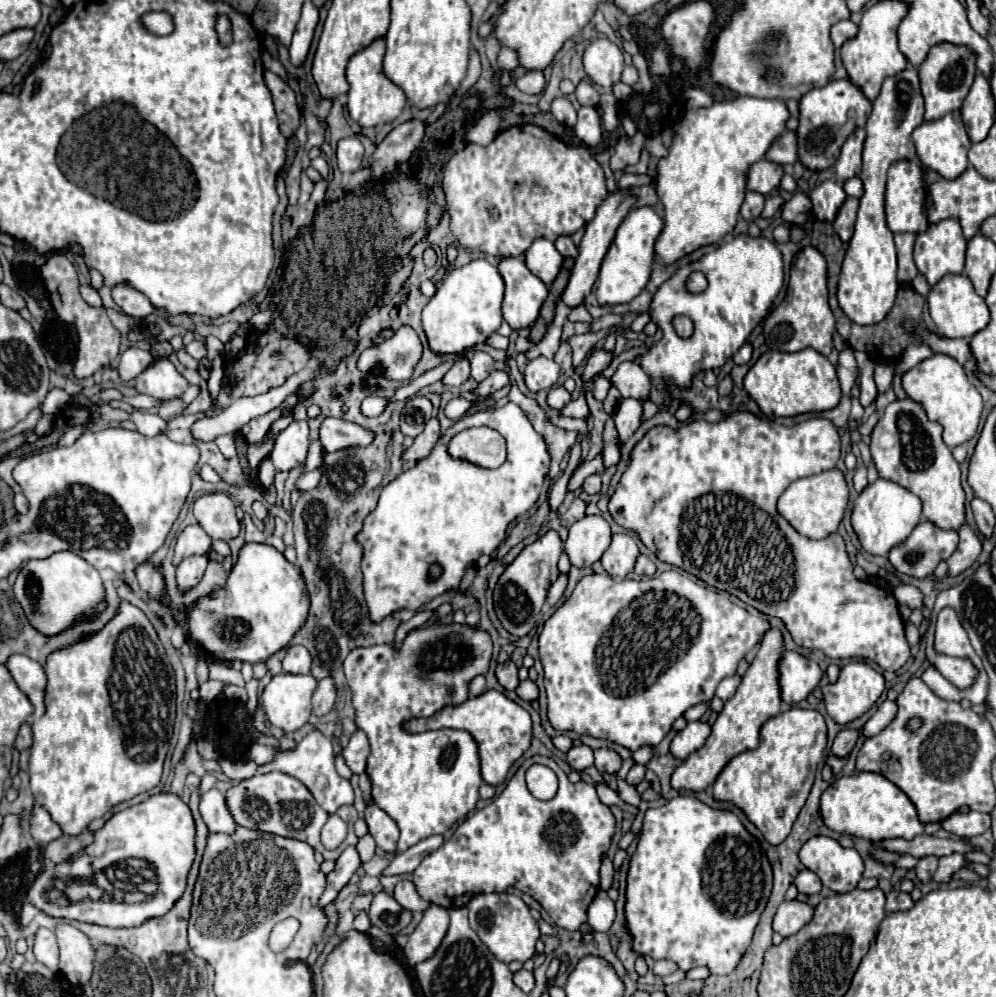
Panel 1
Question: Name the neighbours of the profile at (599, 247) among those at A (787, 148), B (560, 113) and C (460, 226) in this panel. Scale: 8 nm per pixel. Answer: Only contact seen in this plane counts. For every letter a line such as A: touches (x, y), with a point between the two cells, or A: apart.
A: apart
B: apart
C: touches (596, 210)

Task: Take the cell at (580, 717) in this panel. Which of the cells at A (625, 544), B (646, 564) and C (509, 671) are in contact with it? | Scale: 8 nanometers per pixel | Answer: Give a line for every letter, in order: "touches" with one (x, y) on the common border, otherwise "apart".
A: touches (616, 577)
B: touches (646, 576)
C: apart

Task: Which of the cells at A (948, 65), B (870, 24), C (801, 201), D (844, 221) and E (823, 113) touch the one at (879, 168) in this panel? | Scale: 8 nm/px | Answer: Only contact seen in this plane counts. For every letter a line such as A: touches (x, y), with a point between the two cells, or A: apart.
A: touches (921, 94)
B: touches (885, 79)
C: apart
D: touches (855, 221)
E: touches (868, 115)

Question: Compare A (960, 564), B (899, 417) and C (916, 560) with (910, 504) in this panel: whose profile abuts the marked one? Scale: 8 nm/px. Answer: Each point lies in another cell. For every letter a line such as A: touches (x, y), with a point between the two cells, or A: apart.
A: apart
B: touches (908, 489)
C: touches (905, 539)

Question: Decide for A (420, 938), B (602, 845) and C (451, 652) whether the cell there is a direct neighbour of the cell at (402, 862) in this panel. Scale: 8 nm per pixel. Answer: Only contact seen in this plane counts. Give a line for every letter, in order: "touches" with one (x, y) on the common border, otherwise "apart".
A: apart
B: touches (427, 856)
C: touches (419, 841)

